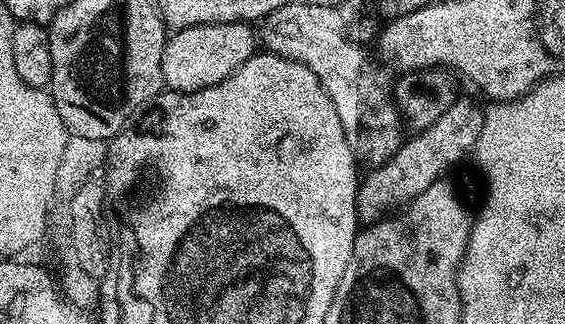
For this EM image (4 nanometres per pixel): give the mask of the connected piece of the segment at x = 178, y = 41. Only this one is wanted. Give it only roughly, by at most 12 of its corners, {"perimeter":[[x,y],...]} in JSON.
{"perimeter":[[246,22],[177,29],[162,83],[199,92],[224,82],[256,51]]}

